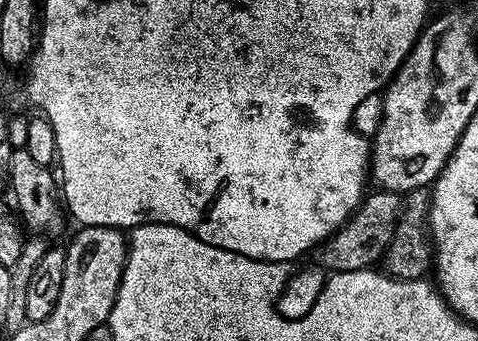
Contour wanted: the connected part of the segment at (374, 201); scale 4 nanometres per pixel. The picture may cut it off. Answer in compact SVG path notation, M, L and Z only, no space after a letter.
M388 189L368 192L362 206L322 246L323 261L328 270L340 273L378 266L386 258L389 243L393 243L395 238L399 216L403 214L403 202L400 194Z

